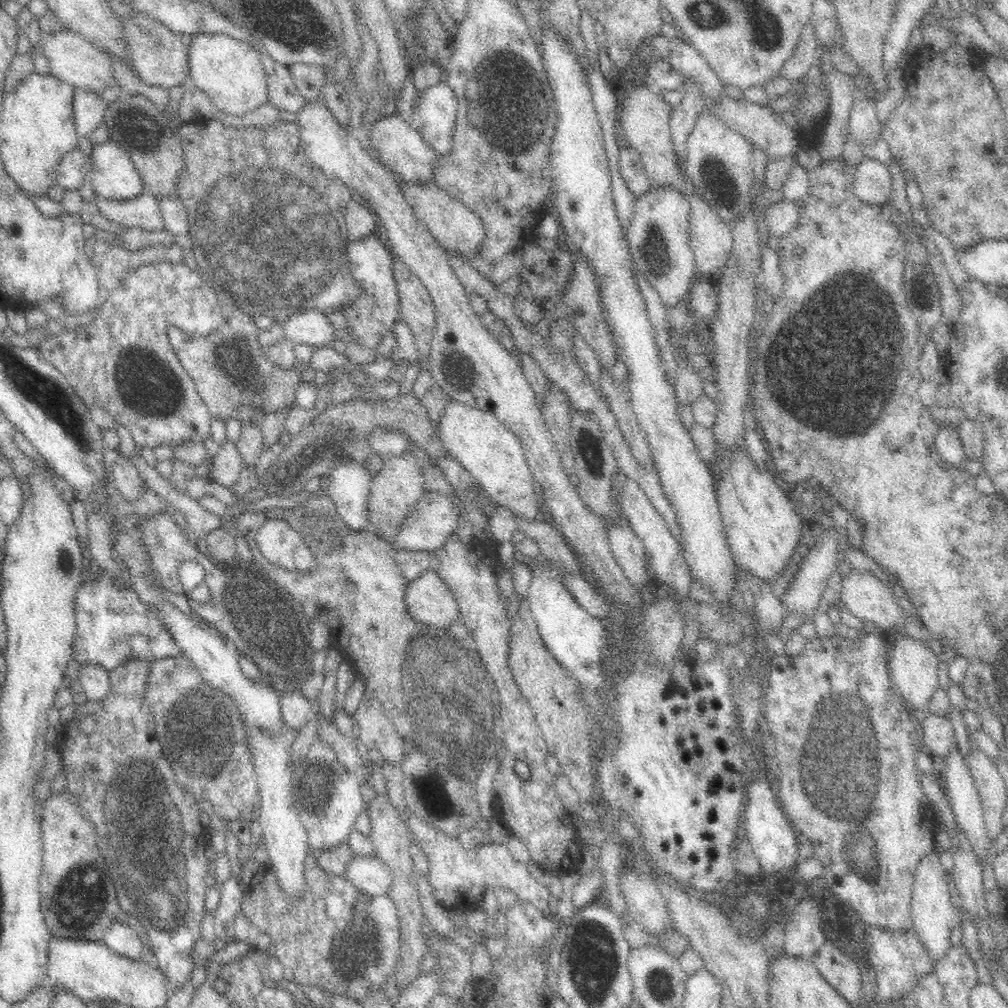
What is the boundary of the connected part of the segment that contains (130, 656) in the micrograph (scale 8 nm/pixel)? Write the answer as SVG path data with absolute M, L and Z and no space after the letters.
M102 569L99 575L93 575L78 587L75 596L75 635L73 642L73 658L80 666L90 666L92 664L102 667L109 673L116 670L122 664L128 664L132 660L146 660L153 663L155 660L164 658L176 658L183 655L180 645L174 641L174 635L170 633L168 625L156 615L156 609L140 600L138 591L130 585L126 578L116 579Z

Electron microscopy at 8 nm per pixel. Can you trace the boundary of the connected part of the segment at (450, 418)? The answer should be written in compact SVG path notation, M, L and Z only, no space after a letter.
M447 402L440 415L438 432L445 454L470 473L472 480L498 505L510 507L517 520L536 522L542 519L538 512L541 496L533 481L524 449L515 433L500 423L494 415L469 408L464 404Z

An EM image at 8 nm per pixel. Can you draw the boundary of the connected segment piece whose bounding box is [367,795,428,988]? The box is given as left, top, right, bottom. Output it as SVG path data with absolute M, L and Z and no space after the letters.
M377 795L370 802L367 810L371 822L371 838L373 848L373 856L378 857L386 866L392 875L392 884L388 890L388 899L394 904L396 909L396 917L398 917L399 937L400 937L400 960L394 977L398 980L400 987L406 987L408 983L416 980L418 967L421 967L422 961L427 953L426 943L424 938L424 923L422 923L423 909L420 904L418 879L420 875L414 872L414 864L412 852L414 843L412 841L409 829L405 827L406 820L402 823L398 819L398 813L392 805L385 803L390 801L389 797L381 798Z

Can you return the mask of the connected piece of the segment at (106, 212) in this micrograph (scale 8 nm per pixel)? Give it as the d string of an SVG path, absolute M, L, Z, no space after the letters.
M94 193L90 200L98 212L110 223L126 224L129 228L140 228L145 231L162 231L155 197L152 193L141 193L132 200L110 200Z

